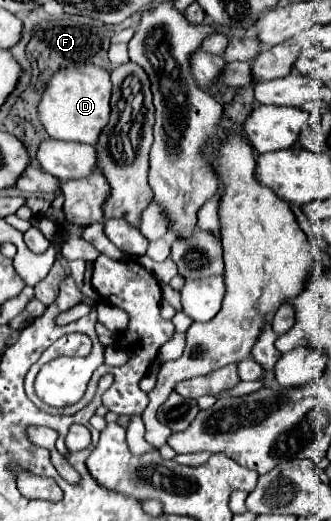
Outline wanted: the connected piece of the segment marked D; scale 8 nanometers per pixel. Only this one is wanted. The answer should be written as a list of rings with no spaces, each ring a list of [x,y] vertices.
[[[95,65],[83,67],[65,67],[53,73],[47,81],[41,101],[37,105],[37,117],[45,127],[47,135],[61,141],[79,141],[95,145],[101,129],[109,121],[109,99],[111,99],[111,81],[109,73]]]

